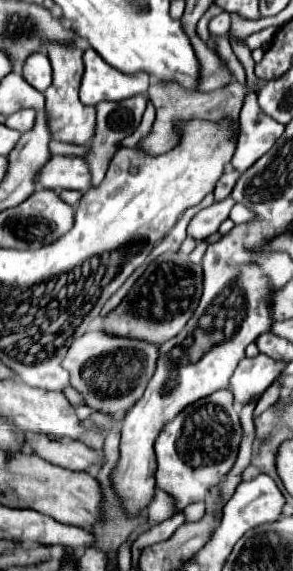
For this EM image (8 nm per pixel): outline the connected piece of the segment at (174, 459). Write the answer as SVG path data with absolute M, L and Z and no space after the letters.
M221 389L221 391L215 391L213 395L205 397L205 399L199 399L197 403L189 405L187 409L183 409L161 433L157 445L155 445L155 451L157 451L157 473L155 473L155 479L157 479L157 487L167 491L175 503L177 503L177 509L183 511L189 503L195 503L195 501L201 501L205 499L207 491L217 485L233 467L235 459L237 459L237 451L239 451L239 445L241 445L241 423L239 423L239 413L235 411L235 405L233 405L233 395L229 389Z

